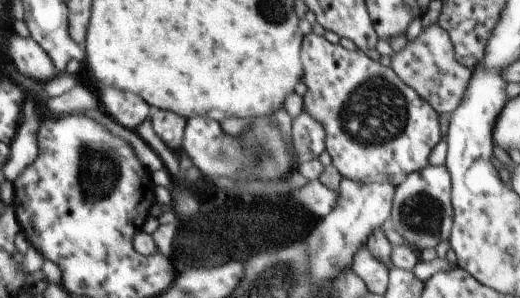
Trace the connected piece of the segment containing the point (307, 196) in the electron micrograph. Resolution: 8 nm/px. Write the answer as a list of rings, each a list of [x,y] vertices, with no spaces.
[[[310,180],[307,185],[294,193],[295,199],[319,219],[326,218],[336,207],[339,194],[328,189],[318,180]]]

